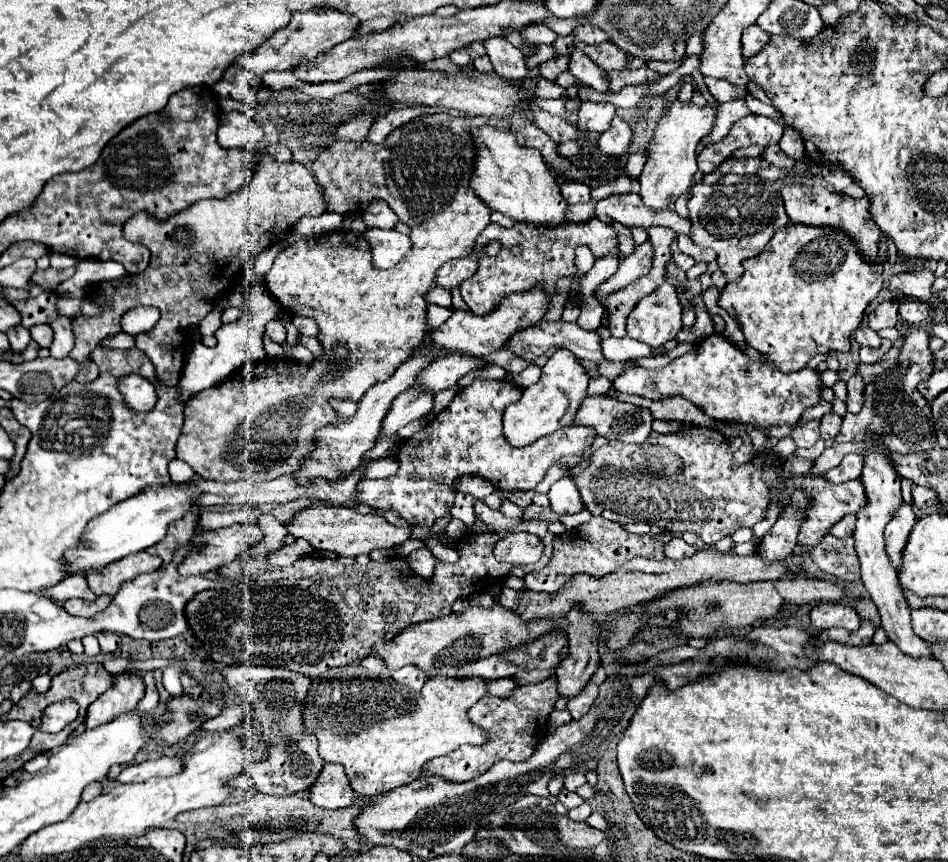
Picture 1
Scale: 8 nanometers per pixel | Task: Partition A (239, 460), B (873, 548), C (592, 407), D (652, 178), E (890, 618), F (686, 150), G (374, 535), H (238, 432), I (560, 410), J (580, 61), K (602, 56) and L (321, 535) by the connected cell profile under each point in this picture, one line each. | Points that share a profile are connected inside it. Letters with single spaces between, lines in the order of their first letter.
A H
B E
C
D F
G L
I
J
K

